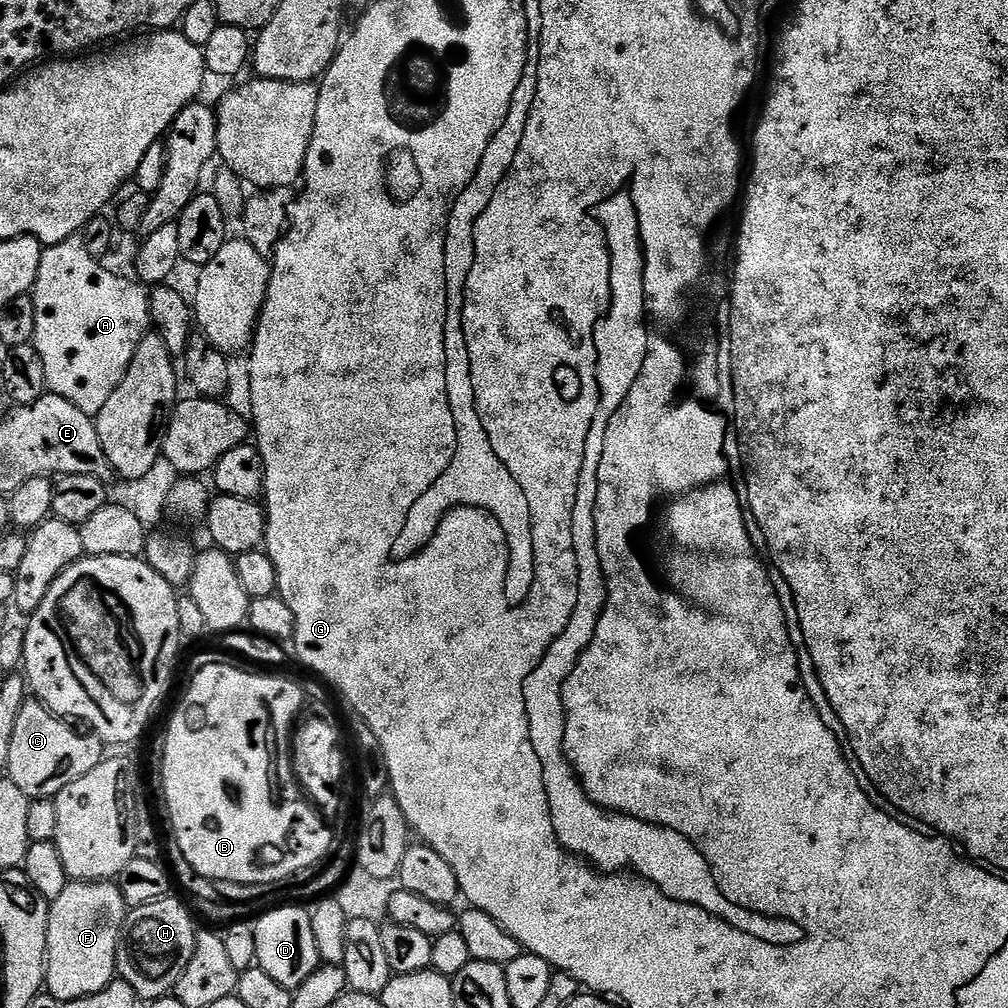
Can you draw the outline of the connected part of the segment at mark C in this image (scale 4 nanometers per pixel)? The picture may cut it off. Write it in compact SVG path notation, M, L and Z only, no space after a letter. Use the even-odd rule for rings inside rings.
M25 699L24 705L18 710L18 722L14 726L14 738L10 742L10 762L6 773L7 779L12 780L14 786L22 790L22 794L26 794L29 798L54 798L63 788L70 786L70 782L78 782L78 778L90 774L90 770L94 770L94 766L98 766L101 760L105 759L106 745L99 736L95 734L83 736L71 727L75 728L67 719L55 716L39 700Z

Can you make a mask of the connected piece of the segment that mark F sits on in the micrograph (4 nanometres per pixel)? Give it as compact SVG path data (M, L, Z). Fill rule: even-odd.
M107 880L70 882L48 909L46 990L55 1000L98 994L117 975L116 951L126 905L119 883Z

